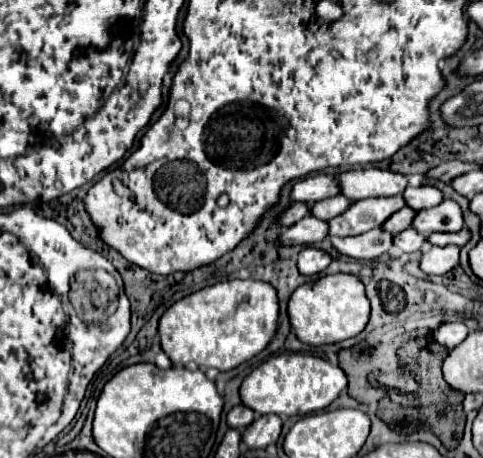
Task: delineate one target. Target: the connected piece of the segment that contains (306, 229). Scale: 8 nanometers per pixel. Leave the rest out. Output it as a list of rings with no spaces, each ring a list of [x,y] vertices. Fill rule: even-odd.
[[[305,215],[305,219],[287,227],[279,235],[279,245],[283,245],[283,241],[299,241],[299,245],[315,245],[325,237],[327,237],[327,223]]]

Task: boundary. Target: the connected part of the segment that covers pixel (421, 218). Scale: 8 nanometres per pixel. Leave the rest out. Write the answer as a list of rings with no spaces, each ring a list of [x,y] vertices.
[[[443,199],[443,203],[435,205],[431,209],[417,211],[417,213],[419,215],[415,215],[411,227],[415,231],[419,231],[421,235],[431,235],[437,231],[459,231],[459,229],[463,229],[461,209],[451,199]]]

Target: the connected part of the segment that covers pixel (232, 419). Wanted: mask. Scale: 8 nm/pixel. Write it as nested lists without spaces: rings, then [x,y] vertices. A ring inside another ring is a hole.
[[[235,405],[227,413],[227,425],[233,427],[233,429],[239,429],[239,431],[243,431],[253,419],[255,419],[255,413],[245,405]]]

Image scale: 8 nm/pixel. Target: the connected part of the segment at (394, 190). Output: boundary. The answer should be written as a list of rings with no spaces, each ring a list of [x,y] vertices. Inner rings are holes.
[[[371,167],[371,169],[339,173],[337,183],[343,197],[351,201],[359,201],[367,197],[355,197],[355,195],[373,195],[373,197],[401,195],[403,189],[407,187],[407,177],[401,173]]]

